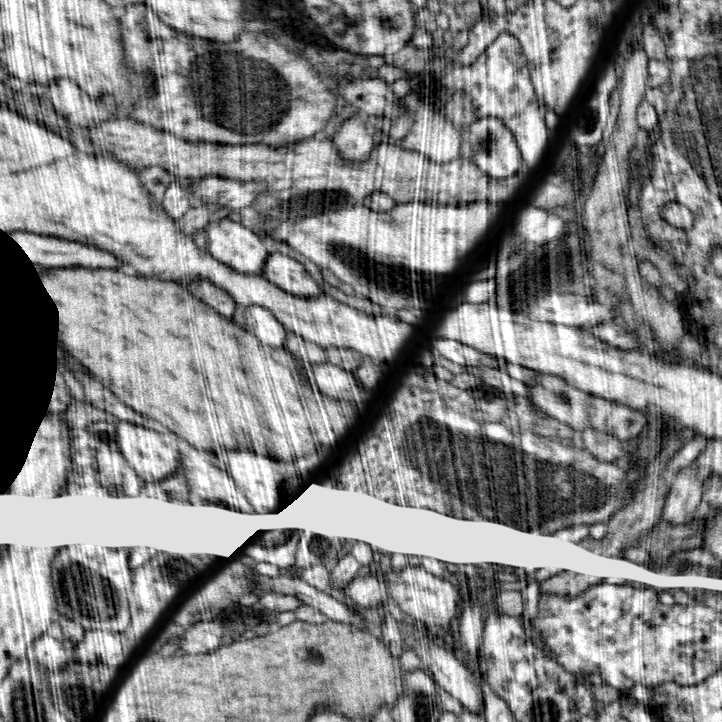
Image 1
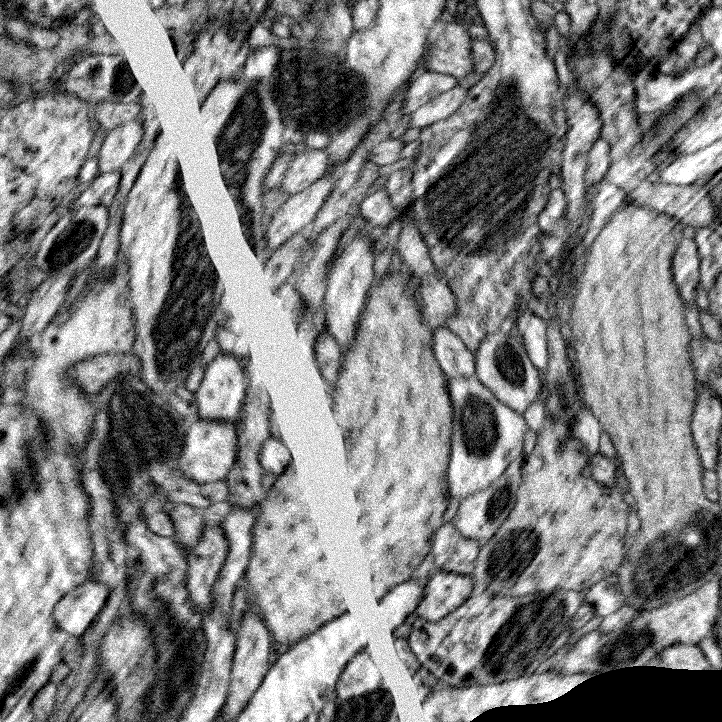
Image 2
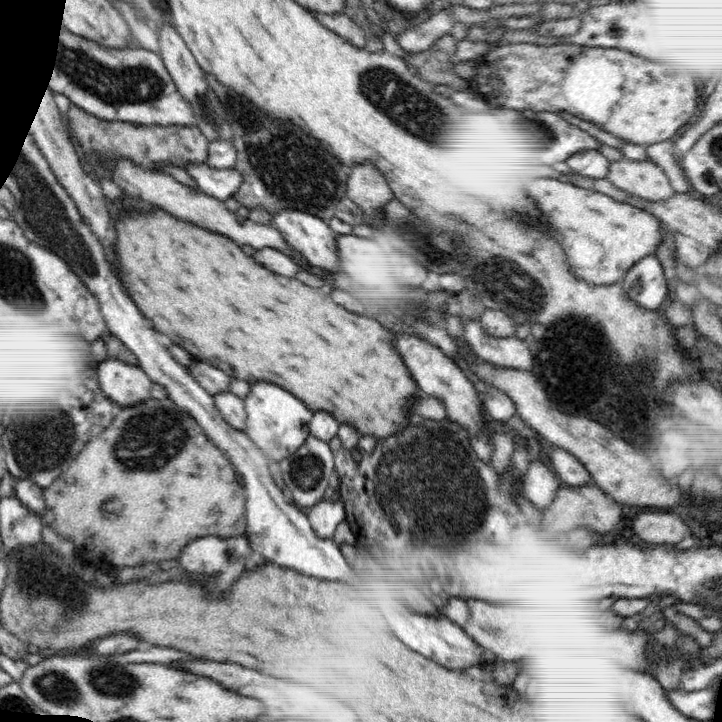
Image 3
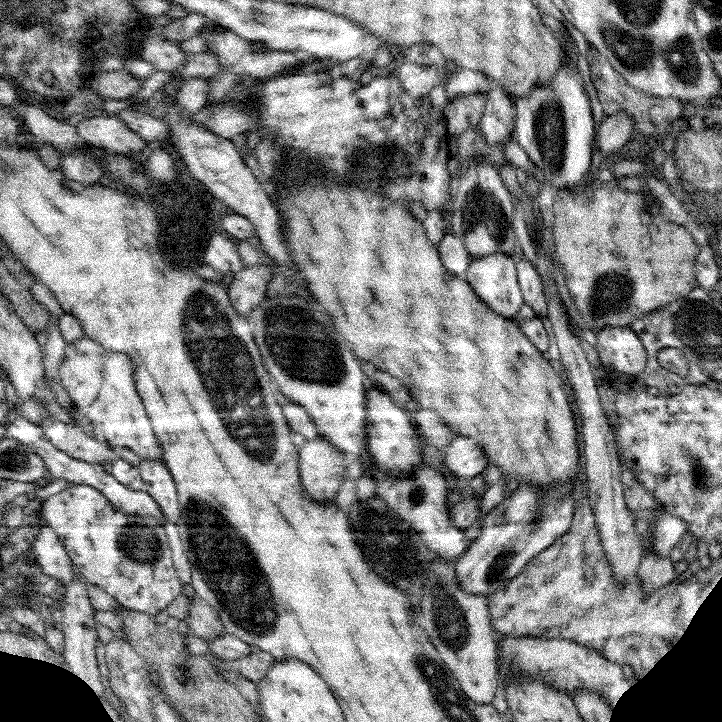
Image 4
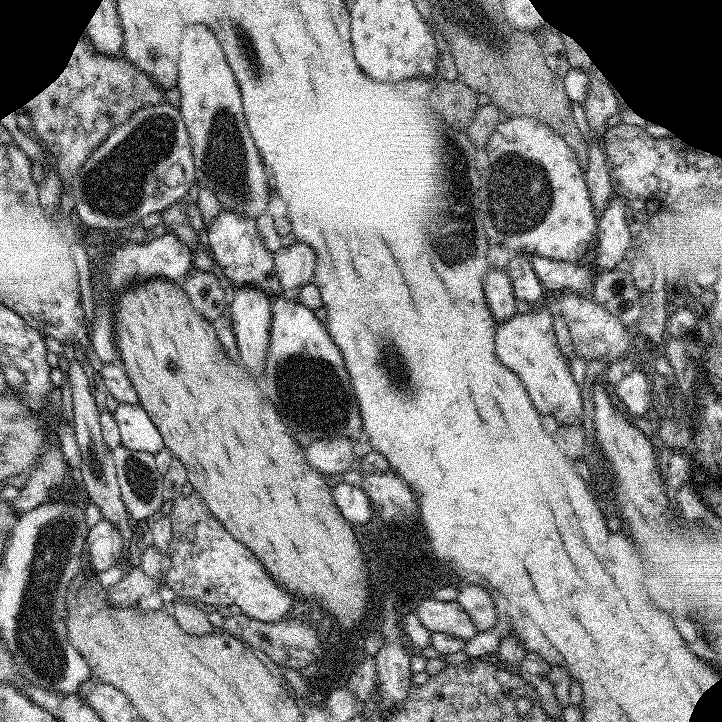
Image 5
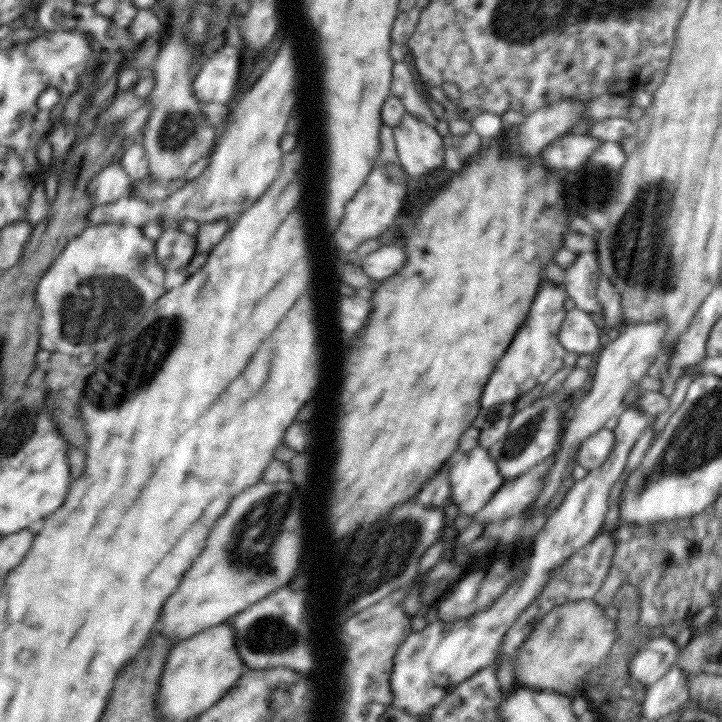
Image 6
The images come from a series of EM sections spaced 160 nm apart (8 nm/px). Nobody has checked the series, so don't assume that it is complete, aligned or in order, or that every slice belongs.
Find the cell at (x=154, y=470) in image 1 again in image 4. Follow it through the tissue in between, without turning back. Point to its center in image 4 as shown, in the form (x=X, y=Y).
(x=620, y=349)

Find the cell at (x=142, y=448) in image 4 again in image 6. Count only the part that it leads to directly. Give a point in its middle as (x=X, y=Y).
(x=246, y=159)

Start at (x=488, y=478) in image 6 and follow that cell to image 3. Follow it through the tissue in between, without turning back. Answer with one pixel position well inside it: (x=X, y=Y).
(x=278, y=424)

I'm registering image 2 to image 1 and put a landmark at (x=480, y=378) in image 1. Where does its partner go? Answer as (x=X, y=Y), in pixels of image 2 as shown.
(x=402, y=145)

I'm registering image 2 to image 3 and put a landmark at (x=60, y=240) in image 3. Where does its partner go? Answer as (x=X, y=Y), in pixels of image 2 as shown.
(x=332, y=668)

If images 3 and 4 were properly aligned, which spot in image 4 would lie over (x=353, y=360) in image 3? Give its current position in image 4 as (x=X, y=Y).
(x=396, y=326)

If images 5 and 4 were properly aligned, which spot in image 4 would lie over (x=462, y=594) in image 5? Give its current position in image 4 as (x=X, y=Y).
(x=113, y=156)

